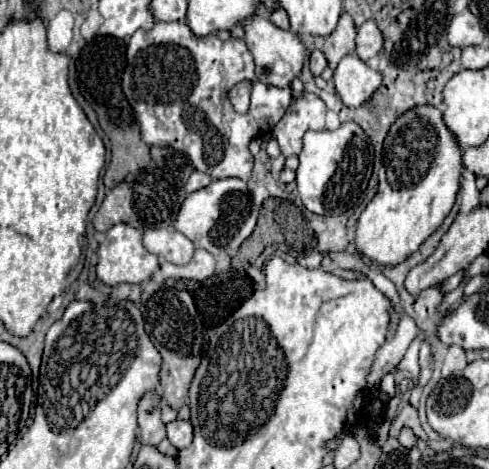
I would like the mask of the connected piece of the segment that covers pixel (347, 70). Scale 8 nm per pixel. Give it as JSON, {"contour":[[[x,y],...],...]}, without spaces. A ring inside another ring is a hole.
{"contour":[[[353,53],[341,59],[341,63],[335,69],[333,83],[337,95],[347,107],[361,107],[381,87],[383,79],[377,71],[373,71],[365,61],[361,61]]]}

